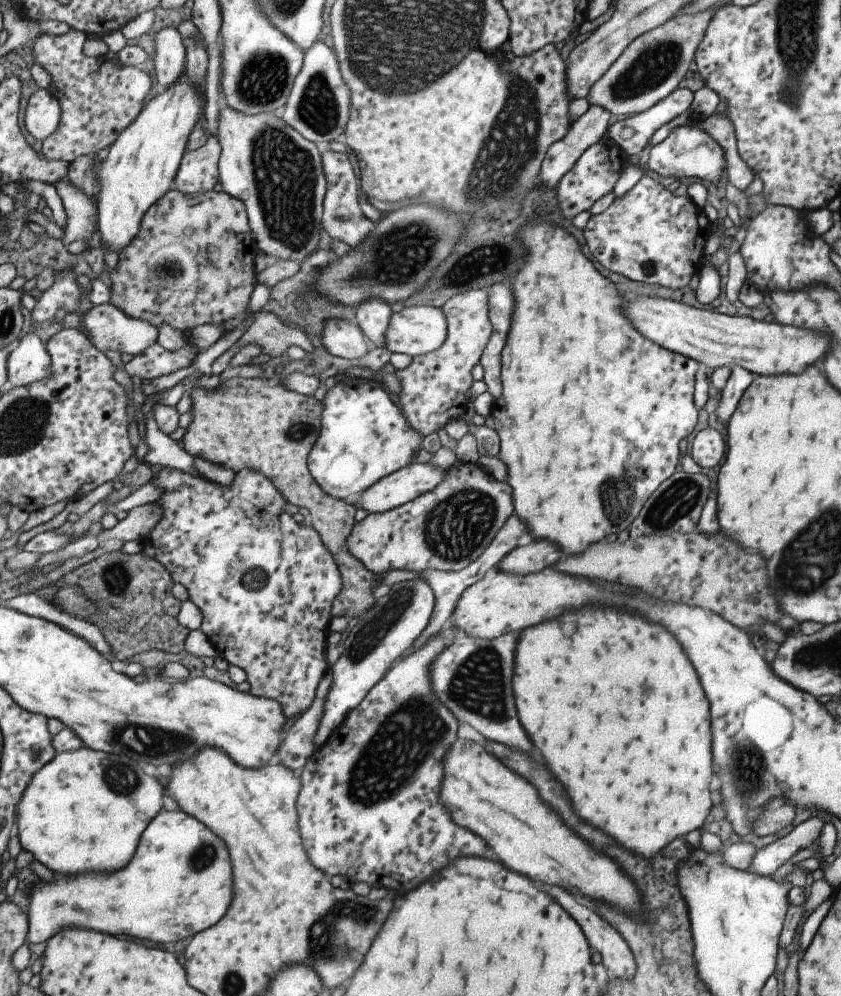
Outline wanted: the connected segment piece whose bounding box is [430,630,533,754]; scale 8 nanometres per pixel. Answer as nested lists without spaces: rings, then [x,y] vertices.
[[[457,630],[451,642],[447,644],[436,659],[430,664],[430,689],[436,693],[438,699],[459,724],[471,726],[479,732],[485,740],[499,742],[503,746],[521,750],[531,754],[531,744],[523,734],[523,728],[517,722],[513,696],[511,696],[511,668],[513,668],[513,648],[515,648],[515,634],[505,634],[494,639],[474,639],[465,636],[464,632]]]

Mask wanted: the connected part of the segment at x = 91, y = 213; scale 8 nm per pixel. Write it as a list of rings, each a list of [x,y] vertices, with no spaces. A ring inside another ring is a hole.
[[[67,176],[53,186],[66,212],[63,246],[73,240],[88,239],[93,232],[98,232],[97,209],[88,196],[71,185]]]

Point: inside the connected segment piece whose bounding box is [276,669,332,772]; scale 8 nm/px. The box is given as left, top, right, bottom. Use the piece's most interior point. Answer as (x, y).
(298, 744)

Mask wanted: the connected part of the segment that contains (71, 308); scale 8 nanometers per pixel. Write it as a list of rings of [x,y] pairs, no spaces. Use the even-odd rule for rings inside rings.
[[[66,265],[59,273],[55,273],[55,278],[51,286],[36,296],[36,305],[30,310],[32,327],[37,327],[37,323],[43,320],[53,319],[53,315],[58,308],[64,308],[66,312],[75,312],[79,297],[79,285],[75,280],[73,267],[70,269]]]

